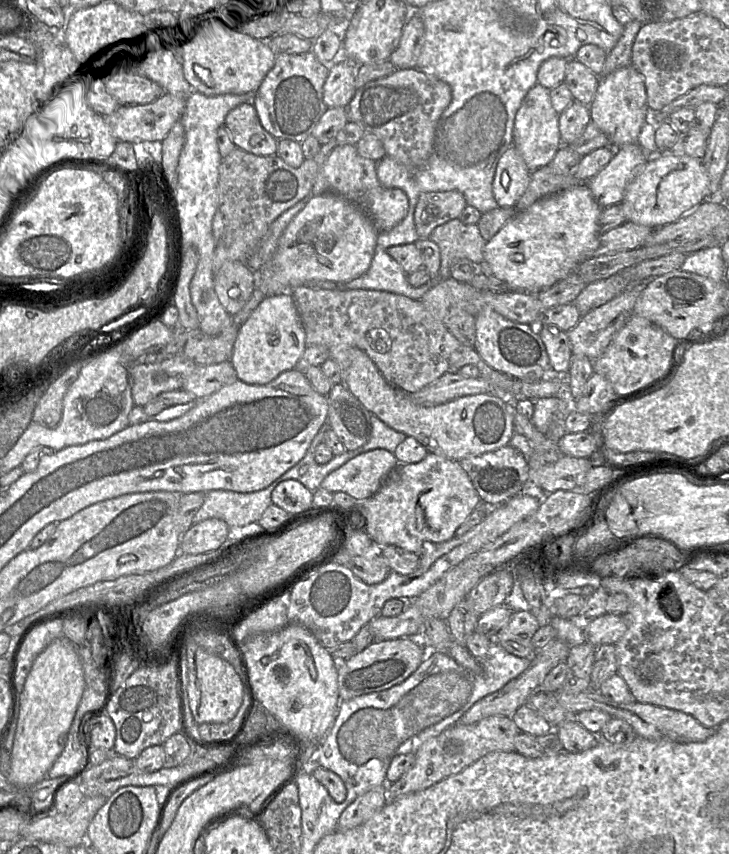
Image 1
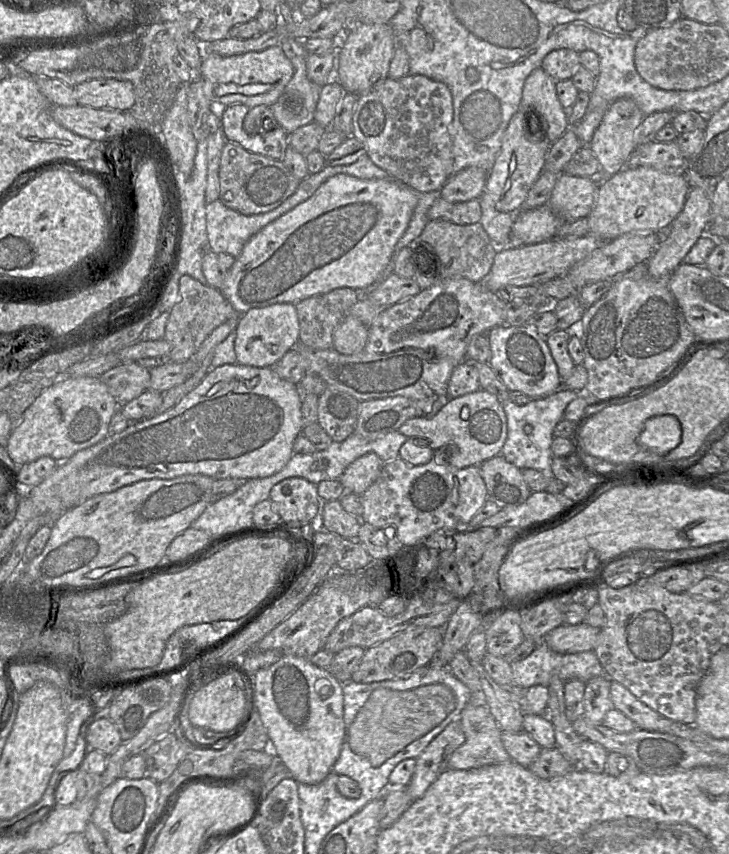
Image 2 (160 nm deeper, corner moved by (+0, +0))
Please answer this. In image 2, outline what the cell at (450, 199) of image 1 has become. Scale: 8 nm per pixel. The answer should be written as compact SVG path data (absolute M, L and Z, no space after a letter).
M468 167L454 173L440 189L440 198L450 203L479 199L485 191L487 175L479 167Z

